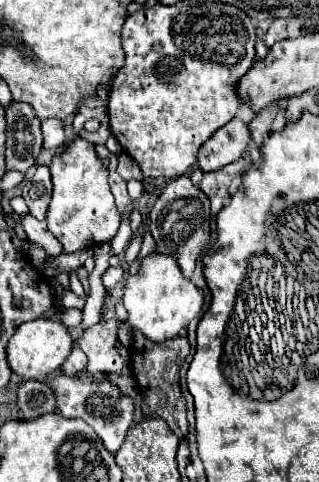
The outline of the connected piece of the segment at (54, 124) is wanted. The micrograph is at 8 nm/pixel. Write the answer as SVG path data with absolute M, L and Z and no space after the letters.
M45 119L41 123L41 131L45 137L45 145L43 147L59 147L65 141L65 129L63 129L63 121L61 119Z

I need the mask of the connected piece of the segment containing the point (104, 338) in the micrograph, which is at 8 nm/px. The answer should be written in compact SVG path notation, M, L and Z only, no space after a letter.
M103 321L87 329L79 341L79 347L87 355L87 371L97 373L121 373L131 375L131 363L123 359L117 349L117 331L123 325L123 321Z

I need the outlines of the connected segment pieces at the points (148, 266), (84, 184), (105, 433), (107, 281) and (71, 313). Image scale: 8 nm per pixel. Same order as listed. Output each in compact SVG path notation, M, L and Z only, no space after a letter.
M157 251L149 253L141 259L137 273L129 275L125 281L123 305L129 313L127 323L155 343L163 343L179 335L181 329L187 327L187 323L203 309L203 301L203 291L195 287L191 279L185 279L185 275L181 275L181 269L177 267L177 259L173 259L173 255L161 255Z
M75 139L65 153L53 157L49 171L53 197L47 209L47 227L63 245L63 253L75 253L111 241L119 229L121 215L109 189L109 169L95 153L95 147L85 139Z
M83 371L77 377L67 377L63 373L59 373L57 377L45 377L45 383L49 383L57 395L57 411L63 417L77 417L83 419L85 423L89 423L93 427L93 431L97 431L99 439L103 441L103 445L107 447L109 453L115 453L125 435L127 429L133 425L133 399L121 395L121 391L113 385L109 385L107 381L97 383L93 381L93 377Z
M109 267L105 273L103 273L103 285L107 287L107 289L111 289L119 279L121 279L121 275L123 275L123 269L121 267Z
M61 309L59 311L59 319L63 325L67 327L77 327L81 323L81 311L79 309Z

